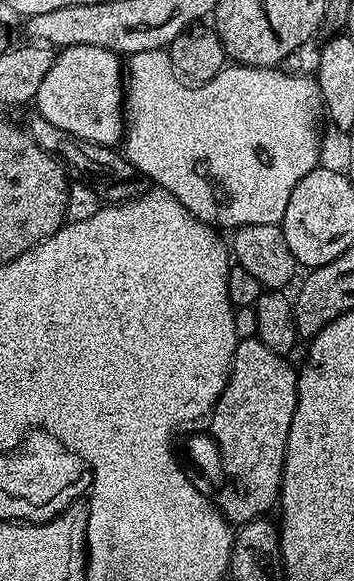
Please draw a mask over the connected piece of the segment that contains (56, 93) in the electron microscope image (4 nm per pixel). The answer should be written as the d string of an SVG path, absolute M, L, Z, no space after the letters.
M93 44L62 47L53 60L53 68L49 68L45 80L41 80L41 88L37 88L34 105L37 113L63 130L64 135L114 147L115 141L118 138L120 141L125 134L125 66L120 55L109 48L93 48Z

